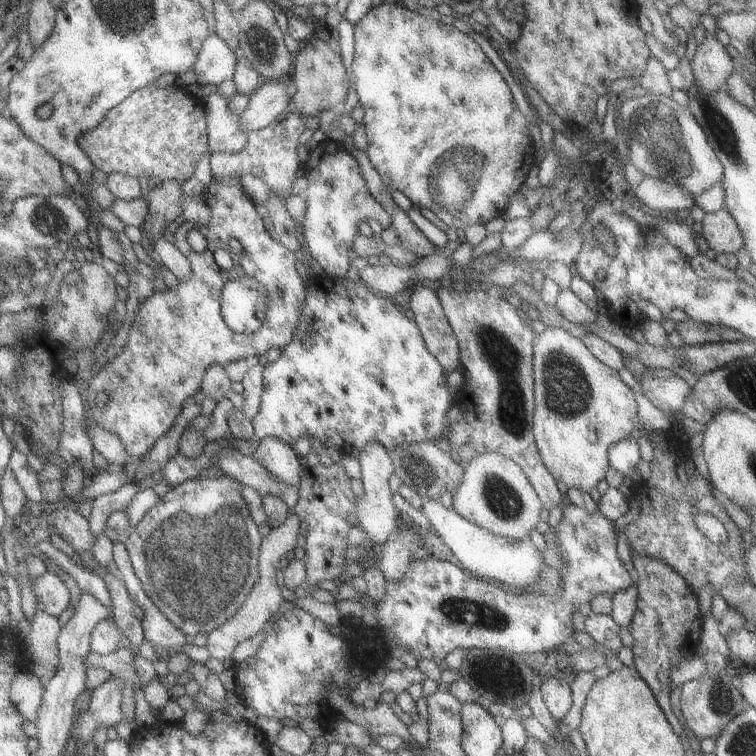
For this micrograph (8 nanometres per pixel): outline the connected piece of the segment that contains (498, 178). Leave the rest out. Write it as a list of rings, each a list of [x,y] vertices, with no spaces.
[[[385,1],[378,6],[372,6],[353,25],[352,29],[354,36],[353,59],[351,69],[348,72],[352,87],[358,96],[359,104],[364,109],[362,124],[367,140],[365,153],[387,190],[402,192],[408,198],[410,204],[415,207],[430,208],[431,212],[435,214],[434,224],[442,231],[446,229],[456,230],[457,228],[464,230],[472,224],[485,225],[491,218],[502,216],[509,198],[524,185],[529,169],[536,163],[536,151],[533,148],[527,128],[528,122],[513,102],[511,92],[507,84],[503,82],[501,74],[491,66],[491,62],[485,58],[485,54],[483,54],[479,45],[454,26],[443,24],[438,20],[424,17],[416,11]]]

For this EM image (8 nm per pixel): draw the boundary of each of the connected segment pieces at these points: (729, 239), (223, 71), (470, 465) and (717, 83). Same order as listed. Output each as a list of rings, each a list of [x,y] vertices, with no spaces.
[[[720,208],[705,213],[696,235],[701,246],[714,250],[717,254],[733,253],[744,246],[739,228],[727,209]]]
[[[208,33],[199,47],[191,69],[199,85],[218,85],[233,76],[235,65],[234,54],[227,44],[215,33]]]
[[[478,453],[463,467],[462,477],[452,493],[450,507],[455,514],[472,522],[475,526],[513,540],[529,538],[529,531],[535,528],[540,500],[521,469],[497,453]]]
[[[705,36],[690,61],[694,84],[707,95],[725,88],[733,63],[715,36]]]

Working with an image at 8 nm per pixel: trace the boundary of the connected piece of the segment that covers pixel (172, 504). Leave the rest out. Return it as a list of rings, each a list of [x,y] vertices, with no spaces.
[[[225,475],[214,477],[213,479],[211,477],[199,478],[195,476],[194,478],[184,480],[164,493],[163,496],[159,497],[159,500],[143,514],[139,522],[137,522],[129,532],[124,534],[122,538],[122,543],[125,545],[130,560],[130,565],[148,599],[161,611],[161,614],[165,616],[166,620],[184,635],[189,634],[189,636],[194,637],[195,634],[207,634],[215,630],[218,626],[221,626],[221,624],[230,616],[233,616],[235,611],[243,604],[245,597],[249,594],[251,587],[257,580],[258,570],[256,564],[262,536],[259,534],[258,526],[250,517],[246,504],[240,497],[240,486],[241,484],[235,479]]]

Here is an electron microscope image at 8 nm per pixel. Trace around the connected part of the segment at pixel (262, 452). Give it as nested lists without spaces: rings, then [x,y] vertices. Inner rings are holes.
[[[264,436],[258,441],[251,457],[277,480],[297,486],[303,460],[286,442]]]

